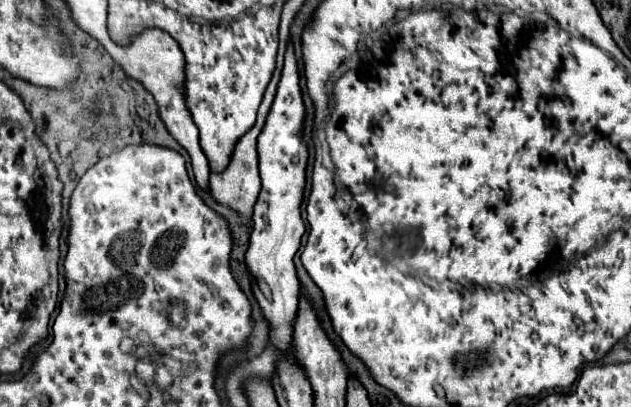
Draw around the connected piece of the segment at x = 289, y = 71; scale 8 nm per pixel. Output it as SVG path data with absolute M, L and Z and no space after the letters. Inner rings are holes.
M287 47L285 67L277 87L277 95L267 117L267 123L259 135L259 173L263 189L253 207L253 231L249 249L245 255L247 267L251 275L259 281L265 281L269 289L259 289L253 285L253 293L263 309L263 315L271 323L271 343L277 349L289 349L289 341L293 335L293 319L299 305L299 281L295 275L293 257L301 245L301 235L305 233L305 225L299 213L303 187L305 187L305 167L307 167L307 147L301 139L303 131L305 105L299 89L299 73L297 61L293 55L293 47Z

